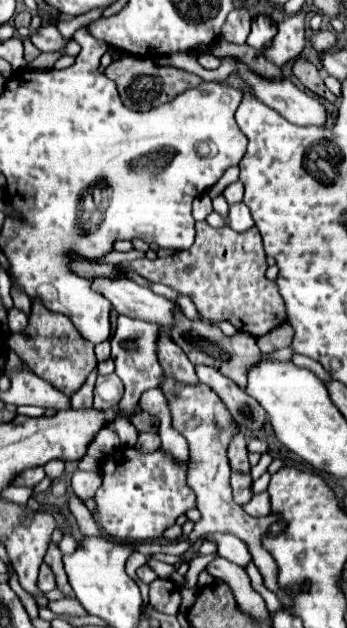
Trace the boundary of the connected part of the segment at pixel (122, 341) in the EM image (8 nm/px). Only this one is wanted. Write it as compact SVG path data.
M118 316L118 326L114 336L110 338L112 342L112 360L116 362L116 374L120 376L120 380L124 382L124 398L120 400L118 408L124 414L132 414L136 410L136 402L140 400L142 392L150 390L150 388L160 388L162 380L164 380L164 370L156 358L156 342L158 336L162 332L162 326L156 322L142 322L136 318L128 318L128 316Z

